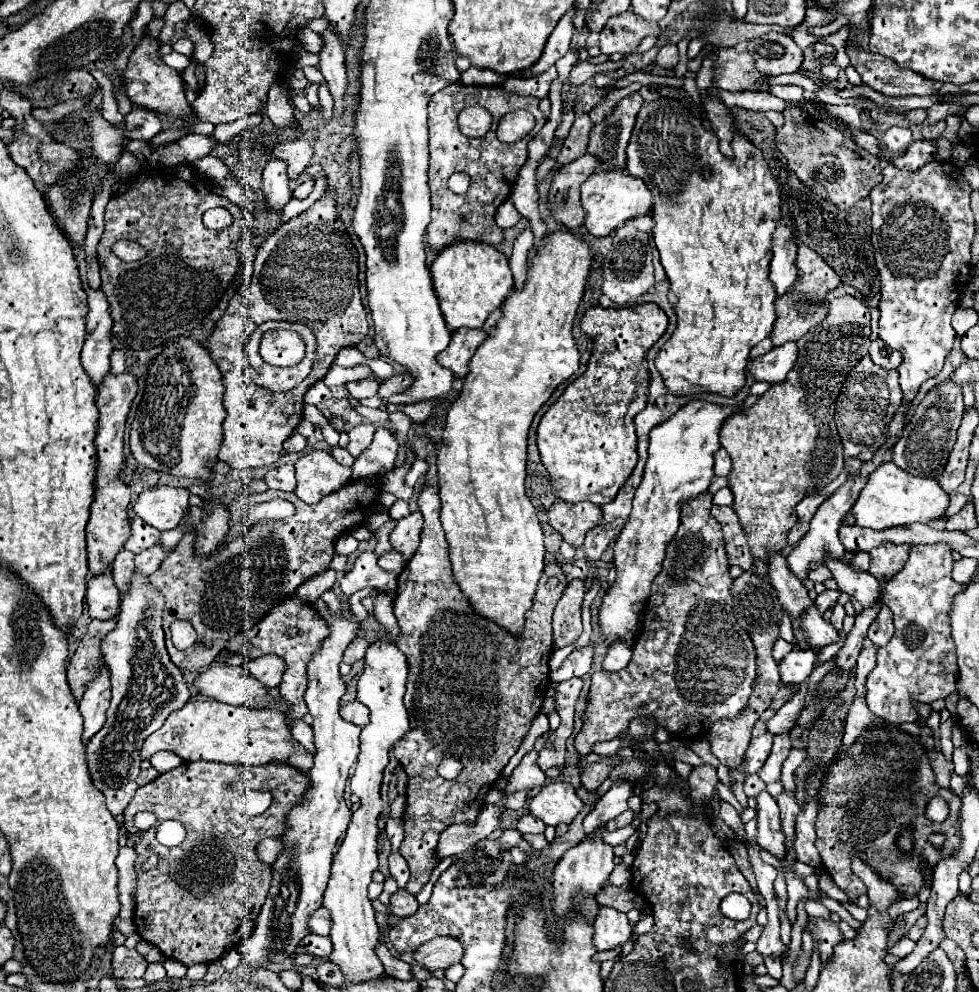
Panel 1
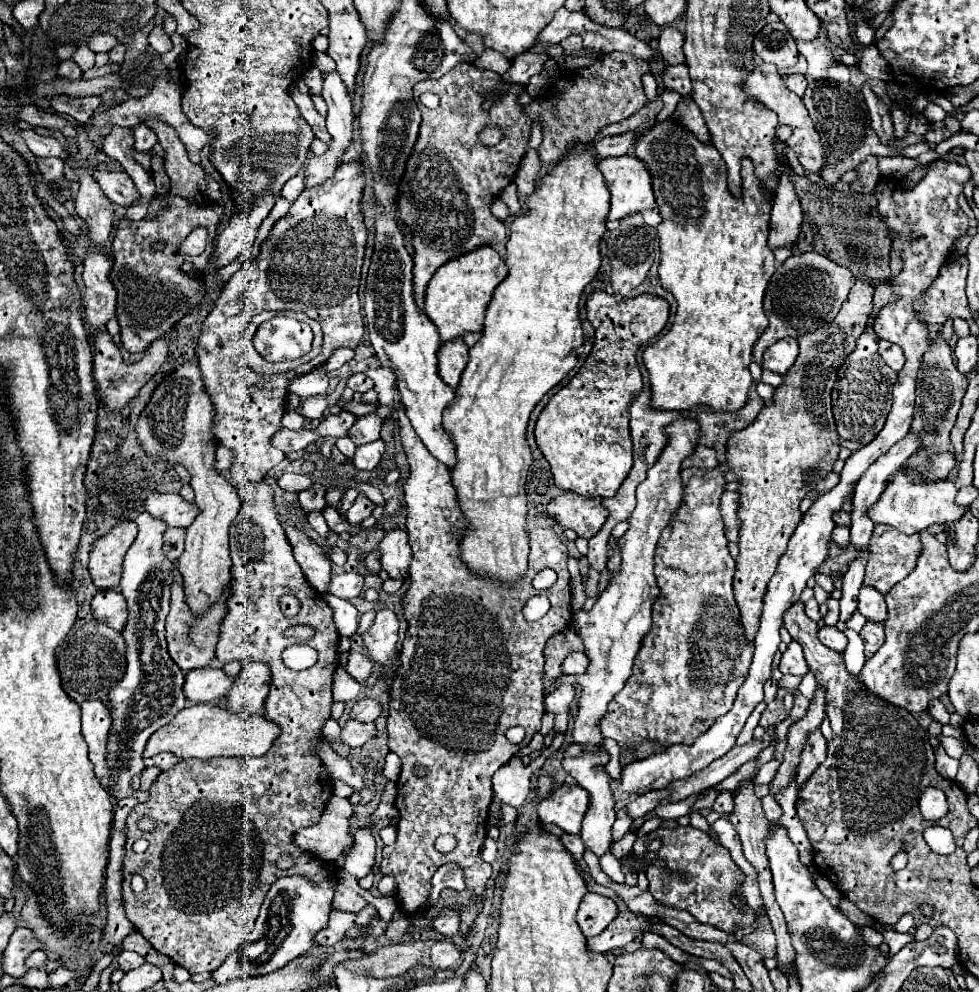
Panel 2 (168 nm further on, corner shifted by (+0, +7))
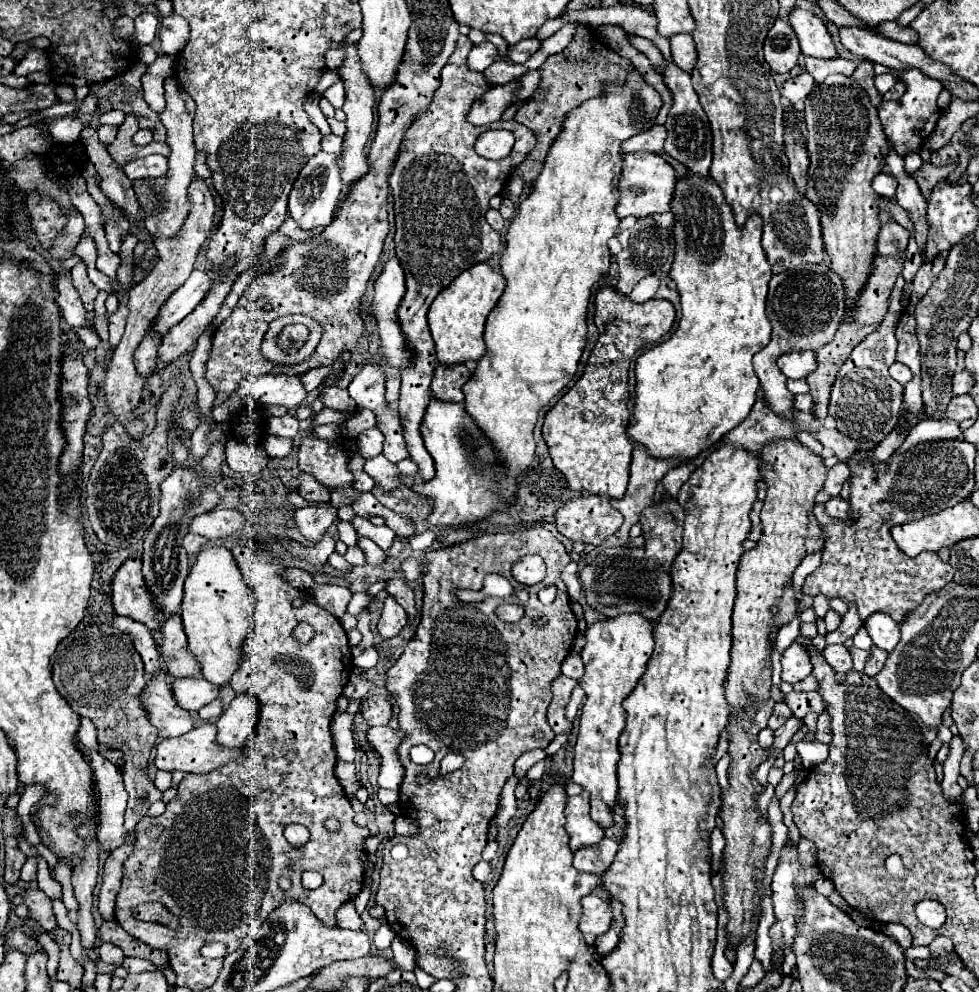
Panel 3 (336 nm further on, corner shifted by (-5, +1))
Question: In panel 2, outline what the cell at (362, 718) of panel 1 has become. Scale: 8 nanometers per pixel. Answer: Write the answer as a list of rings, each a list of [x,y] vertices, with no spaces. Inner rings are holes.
[[[361,699],[351,707],[351,719],[361,723],[371,723],[381,715],[381,705],[373,699]]]

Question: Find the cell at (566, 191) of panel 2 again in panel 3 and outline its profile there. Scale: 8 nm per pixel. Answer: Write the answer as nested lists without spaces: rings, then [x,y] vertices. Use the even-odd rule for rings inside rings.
[[[634,69],[624,85],[608,85],[604,95],[594,97],[568,111],[562,131],[552,143],[538,179],[532,183],[532,193],[520,203],[506,233],[506,249],[500,257],[500,273],[506,279],[506,289],[486,319],[484,341],[488,353],[478,361],[476,373],[462,387],[464,403],[470,417],[492,439],[502,455],[508,473],[522,475],[534,457],[536,443],[532,429],[538,411],[574,377],[578,359],[586,345],[586,311],[592,285],[610,267],[608,239],[616,235],[618,215],[616,203],[618,181],[622,171],[622,143],[632,135],[648,131],[656,123],[662,107],[660,93],[644,81]]]

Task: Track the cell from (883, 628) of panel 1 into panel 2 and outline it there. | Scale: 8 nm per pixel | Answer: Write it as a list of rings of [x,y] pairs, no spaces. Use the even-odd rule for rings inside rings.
[[[867,621],[859,635],[863,637],[863,643],[865,643],[865,657],[873,657],[873,653],[885,641],[885,627],[881,621]]]

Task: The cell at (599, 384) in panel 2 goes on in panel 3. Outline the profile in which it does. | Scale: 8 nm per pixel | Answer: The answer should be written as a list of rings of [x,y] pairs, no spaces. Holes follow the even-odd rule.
[[[602,287],[596,293],[596,327],[598,327],[598,343],[592,349],[592,355],[584,367],[582,377],[574,383],[574,387],[546,413],[542,435],[546,439],[546,445],[550,449],[550,457],[568,479],[568,487],[578,493],[592,493],[592,495],[604,495],[612,499],[624,497],[626,485],[628,485],[628,467],[630,467],[630,455],[632,455],[632,443],[626,437],[626,423],[630,419],[630,407],[628,407],[628,367],[634,357],[634,353],[644,345],[658,341],[662,335],[666,335],[674,325],[674,305],[670,301],[662,299],[650,299],[646,303],[634,303],[614,291],[612,287]]]

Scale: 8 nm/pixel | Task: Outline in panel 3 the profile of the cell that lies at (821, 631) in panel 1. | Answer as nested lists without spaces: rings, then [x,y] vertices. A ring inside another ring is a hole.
[[[830,645],[830,647],[826,647],[824,649],[824,657],[826,657],[826,661],[828,661],[828,665],[834,669],[834,671],[838,671],[838,673],[848,673],[848,671],[852,671],[852,657],[850,657],[850,653],[846,651],[846,647],[844,645]]]

